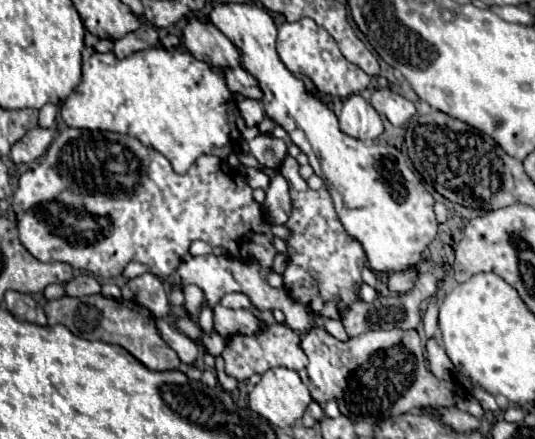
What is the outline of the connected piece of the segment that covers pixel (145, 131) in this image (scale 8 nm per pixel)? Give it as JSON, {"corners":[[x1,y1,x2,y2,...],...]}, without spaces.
{"corners":[[152,47,126,59,118,59,114,53,94,53,86,63,82,63,82,81,62,103,60,113,68,127,132,135,146,147,160,151,170,161,176,173,186,173,196,157,202,153,226,159,234,151,232,125,226,113,226,97,230,97,230,91,224,83,224,77,218,75,204,61,194,59,188,51,168,51,164,47]]}

